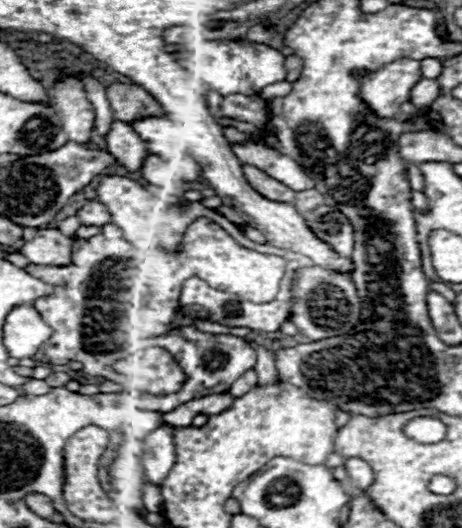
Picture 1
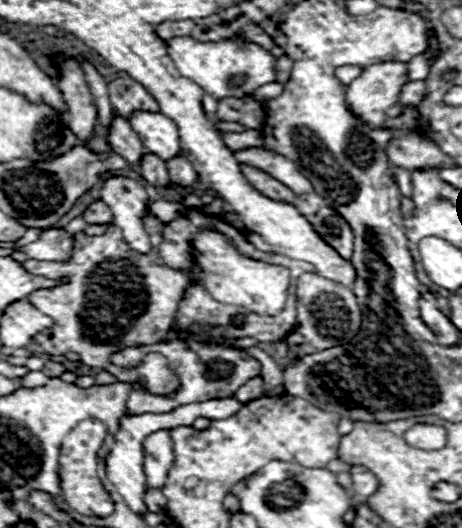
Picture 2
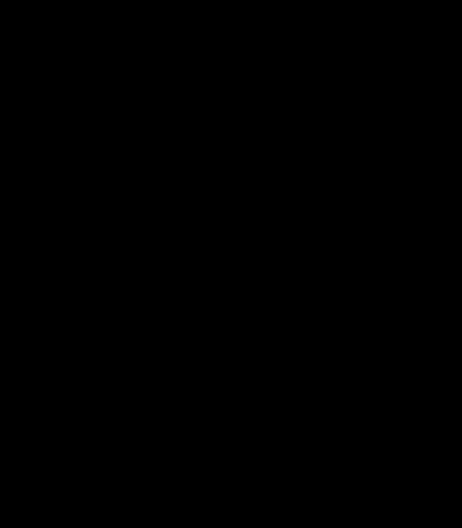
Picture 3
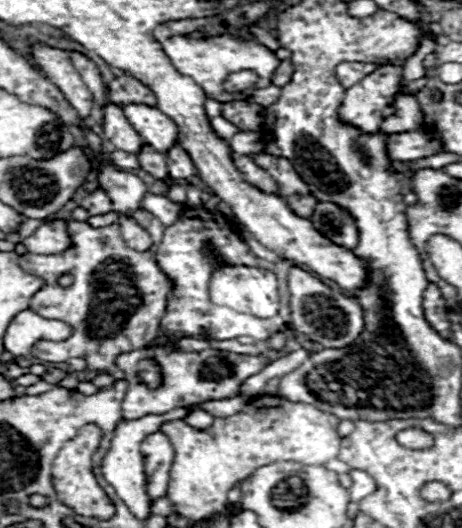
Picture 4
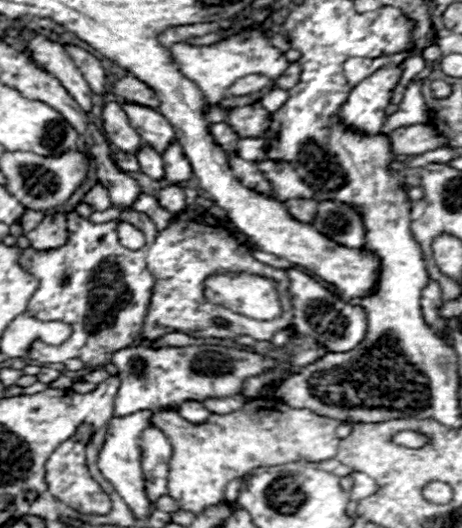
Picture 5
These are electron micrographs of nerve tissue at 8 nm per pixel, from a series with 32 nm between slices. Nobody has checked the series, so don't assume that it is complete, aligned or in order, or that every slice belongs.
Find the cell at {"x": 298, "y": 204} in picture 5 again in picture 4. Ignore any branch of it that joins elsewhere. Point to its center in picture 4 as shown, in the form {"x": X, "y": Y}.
{"x": 303, "y": 205}

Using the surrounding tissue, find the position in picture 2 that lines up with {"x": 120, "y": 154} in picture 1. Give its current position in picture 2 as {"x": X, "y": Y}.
{"x": 123, "y": 155}

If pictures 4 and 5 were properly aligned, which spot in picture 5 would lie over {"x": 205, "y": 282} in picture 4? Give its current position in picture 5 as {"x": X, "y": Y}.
{"x": 195, "y": 281}

